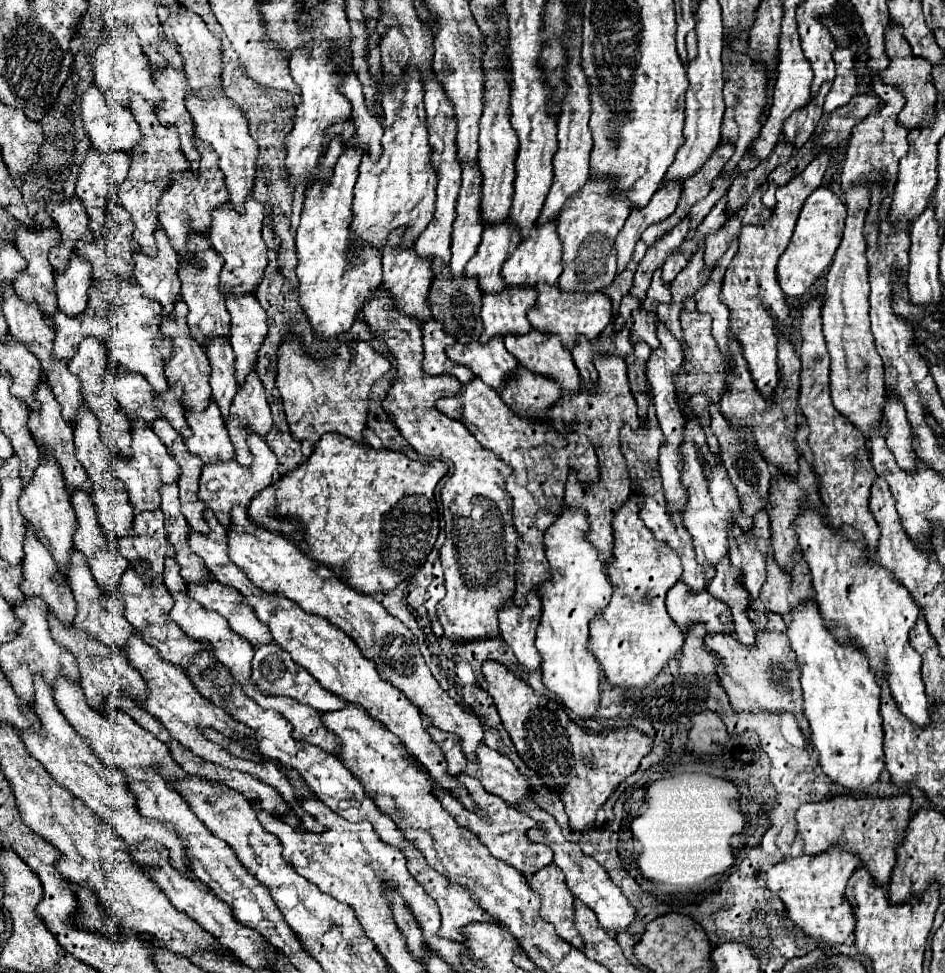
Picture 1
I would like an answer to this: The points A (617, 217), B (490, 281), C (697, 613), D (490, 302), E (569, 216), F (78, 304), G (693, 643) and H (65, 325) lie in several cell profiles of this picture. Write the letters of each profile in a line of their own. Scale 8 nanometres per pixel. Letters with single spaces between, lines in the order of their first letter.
A E
B
C
D
F
G
H

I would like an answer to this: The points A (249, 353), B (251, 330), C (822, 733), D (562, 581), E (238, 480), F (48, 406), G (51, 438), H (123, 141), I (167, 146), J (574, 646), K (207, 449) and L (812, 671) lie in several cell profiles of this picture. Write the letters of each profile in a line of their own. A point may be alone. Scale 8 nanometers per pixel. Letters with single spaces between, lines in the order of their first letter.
A B
C L
D J
E
F G
H
I
K

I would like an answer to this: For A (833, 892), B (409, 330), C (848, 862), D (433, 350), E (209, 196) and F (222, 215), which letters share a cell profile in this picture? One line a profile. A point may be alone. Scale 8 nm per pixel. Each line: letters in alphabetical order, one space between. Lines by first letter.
A C
B
D
E
F

